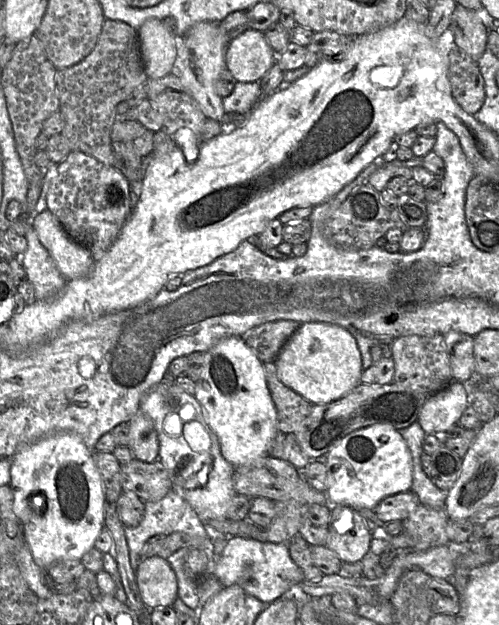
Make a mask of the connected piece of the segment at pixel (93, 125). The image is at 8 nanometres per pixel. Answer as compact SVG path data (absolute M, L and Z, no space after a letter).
M106 19L92 52L79 63L56 72L59 111L64 120L61 134L71 150L91 155L122 172L125 163L114 155L110 138L111 128L117 119L116 106L126 101L147 79L137 30L125 22Z

